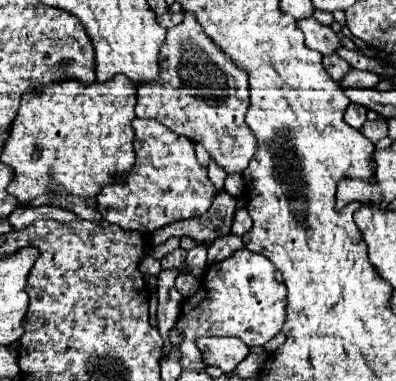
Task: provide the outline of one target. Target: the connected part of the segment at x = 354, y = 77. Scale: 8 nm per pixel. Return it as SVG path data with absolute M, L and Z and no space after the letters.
M352 68L352 70L340 80L340 86L344 86L344 88L374 88L378 82L380 82L378 74Z

